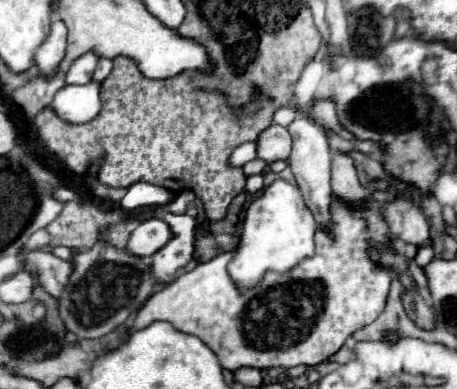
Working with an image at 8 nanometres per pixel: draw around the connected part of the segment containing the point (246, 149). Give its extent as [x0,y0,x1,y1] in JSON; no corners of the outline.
[229,142,257,166]

